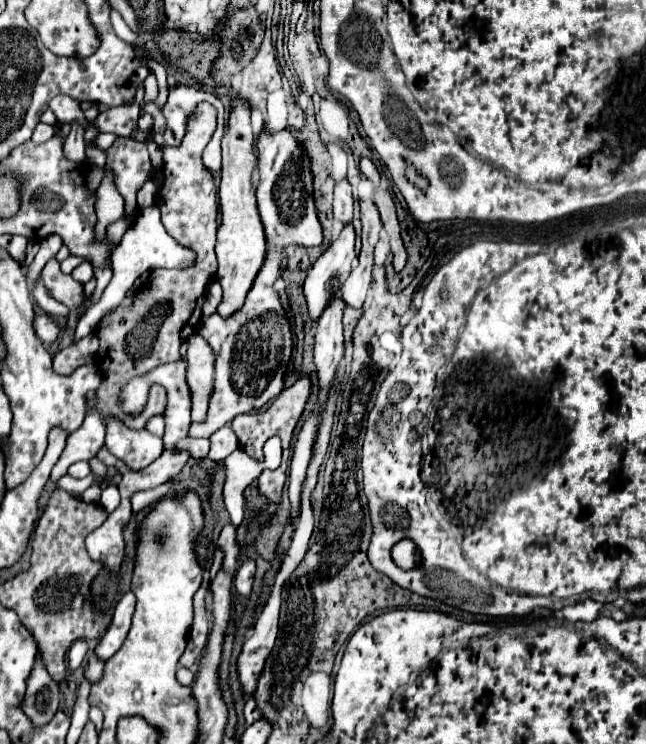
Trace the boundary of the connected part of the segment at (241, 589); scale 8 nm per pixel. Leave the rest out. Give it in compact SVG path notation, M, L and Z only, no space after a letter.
M246 559L238 571L236 571L236 577L234 577L234 587L240 595L248 597L250 591L252 591L252 581L254 581L254 571L256 571L256 561L254 559Z

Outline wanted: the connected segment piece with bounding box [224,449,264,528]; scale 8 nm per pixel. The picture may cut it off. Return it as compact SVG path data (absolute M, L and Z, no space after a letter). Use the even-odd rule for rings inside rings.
M236 449L226 457L226 485L224 485L224 503L230 513L232 525L240 527L244 517L244 489L258 479L264 471L264 465L248 457L242 449Z

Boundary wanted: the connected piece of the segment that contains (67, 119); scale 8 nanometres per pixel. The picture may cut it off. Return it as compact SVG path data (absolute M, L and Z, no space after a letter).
M58 95L50 101L50 109L54 111L54 115L58 117L60 123L72 123L76 121L80 127L88 127L88 121L82 113L82 109L78 107L76 100L66 97L66 95Z

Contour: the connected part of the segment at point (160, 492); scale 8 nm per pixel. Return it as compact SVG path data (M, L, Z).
M170 481L164 483L164 485L160 485L160 487L156 487L156 489L150 489L150 491L138 491L138 493L132 497L132 527L136 525L136 515L138 515L138 511L142 511L144 507L154 505L156 499L160 499L160 497L164 497L164 495L168 495L168 493L172 493L172 483L170 483Z

